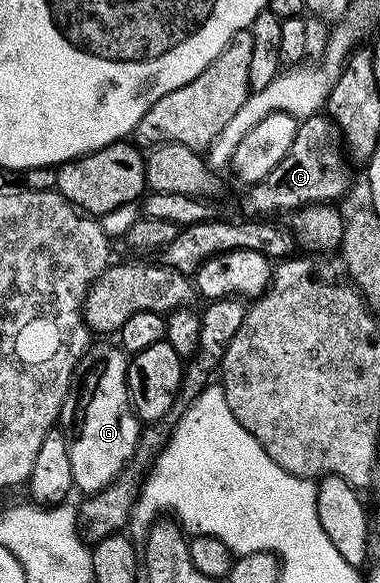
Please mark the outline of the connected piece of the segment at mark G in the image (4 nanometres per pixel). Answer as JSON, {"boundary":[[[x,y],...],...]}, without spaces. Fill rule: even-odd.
{"boundary":[[[93,343],[88,349],[84,356],[85,361],[90,362],[91,366],[96,368],[98,367],[98,371],[94,374],[94,383],[90,386],[90,395],[86,398],[86,411],[82,414],[82,419],[78,422],[78,431],[75,432],[74,438],[69,439],[68,442],[68,460],[72,460],[72,476],[74,477],[74,485],[80,491],[83,490],[83,495],[89,496],[92,494],[99,494],[103,488],[106,486],[111,486],[112,483],[127,469],[126,461],[131,457],[132,459],[135,457],[137,448],[138,448],[138,439],[140,437],[140,423],[138,420],[137,414],[134,413],[134,406],[130,403],[130,393],[128,392],[127,386],[127,368],[129,366],[129,359],[125,354],[125,351],[120,349],[117,345],[110,346],[108,344],[97,344]]]}

